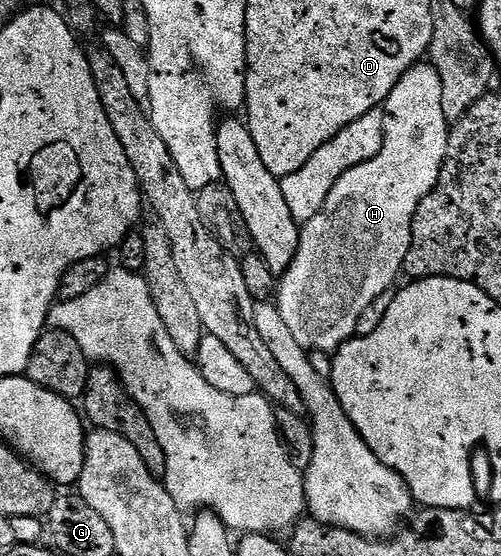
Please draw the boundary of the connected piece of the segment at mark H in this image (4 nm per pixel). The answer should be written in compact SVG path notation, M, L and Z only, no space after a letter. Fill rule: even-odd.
M423 61L409 67L386 98L384 145L380 145L380 153L376 153L372 161L364 161L364 165L348 169L348 173L332 185L332 193L328 193L324 209L320 209L320 213L316 213L316 217L301 228L296 257L276 287L276 305L292 337L300 341L305 351L333 353L355 338L356 325L364 309L379 302L383 298L381 295L395 286L393 283L398 275L403 274L402 266L412 241L414 214L420 201L432 193L448 149L451 124L444 117L443 94L440 73L436 73L429 62Z

